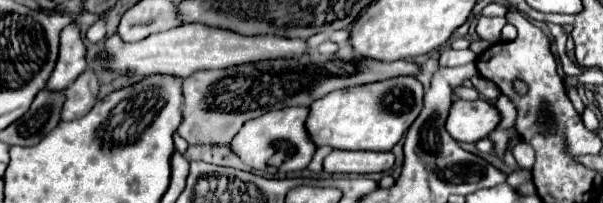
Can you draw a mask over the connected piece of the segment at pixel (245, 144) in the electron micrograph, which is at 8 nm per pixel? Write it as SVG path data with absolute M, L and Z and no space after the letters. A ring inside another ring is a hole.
M292 106L292 108L282 108L278 112L266 112L266 116L258 116L258 120L248 120L242 126L242 132L238 132L238 136L232 140L234 144L234 152L238 152L238 156L242 156L242 162L248 164L250 168L258 168L264 170L266 162L272 154L276 154L278 144L280 142L290 142L294 146L294 154L290 156L290 172L292 170L302 170L310 164L316 146L306 130L306 118L310 114L308 106Z

